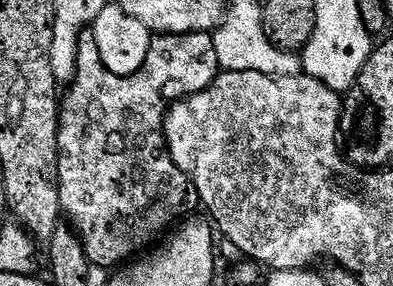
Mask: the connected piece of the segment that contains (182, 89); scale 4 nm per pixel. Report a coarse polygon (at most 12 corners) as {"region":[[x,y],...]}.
{"region":[[212,32],[155,33],[129,76],[80,33],[56,189],[89,264],[197,211],[164,143],[221,66]]}

